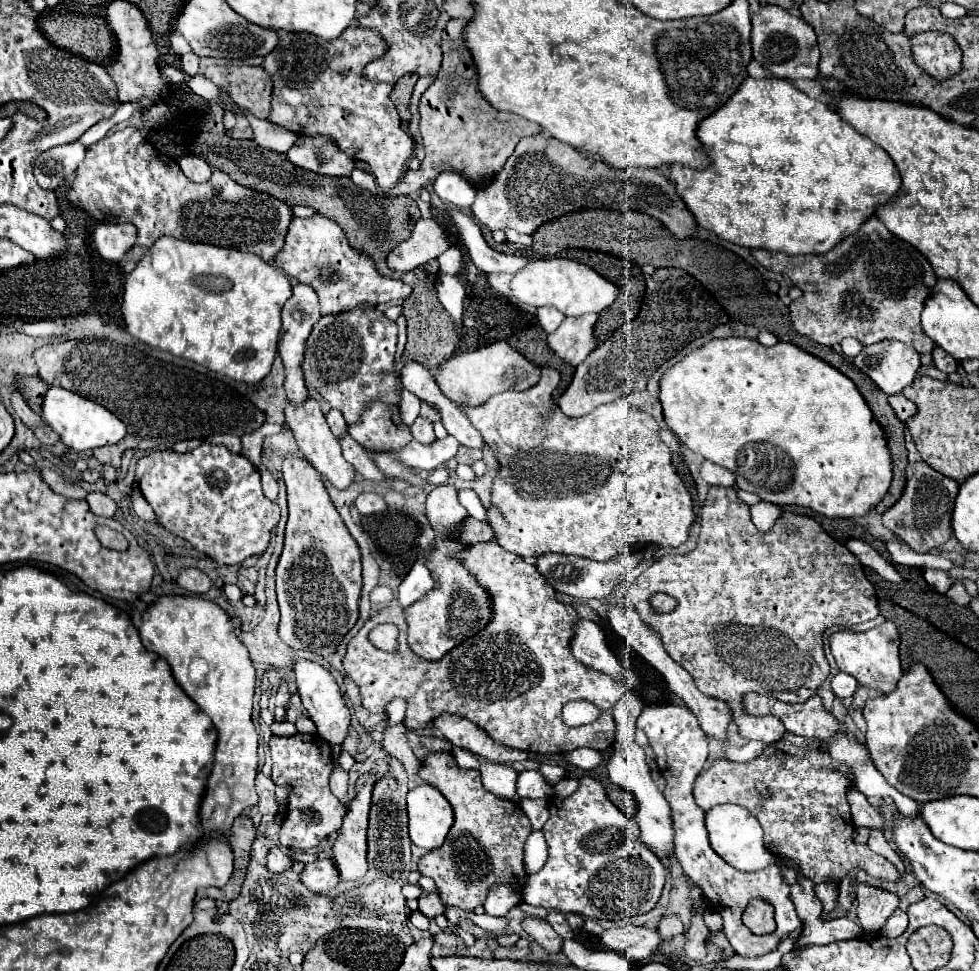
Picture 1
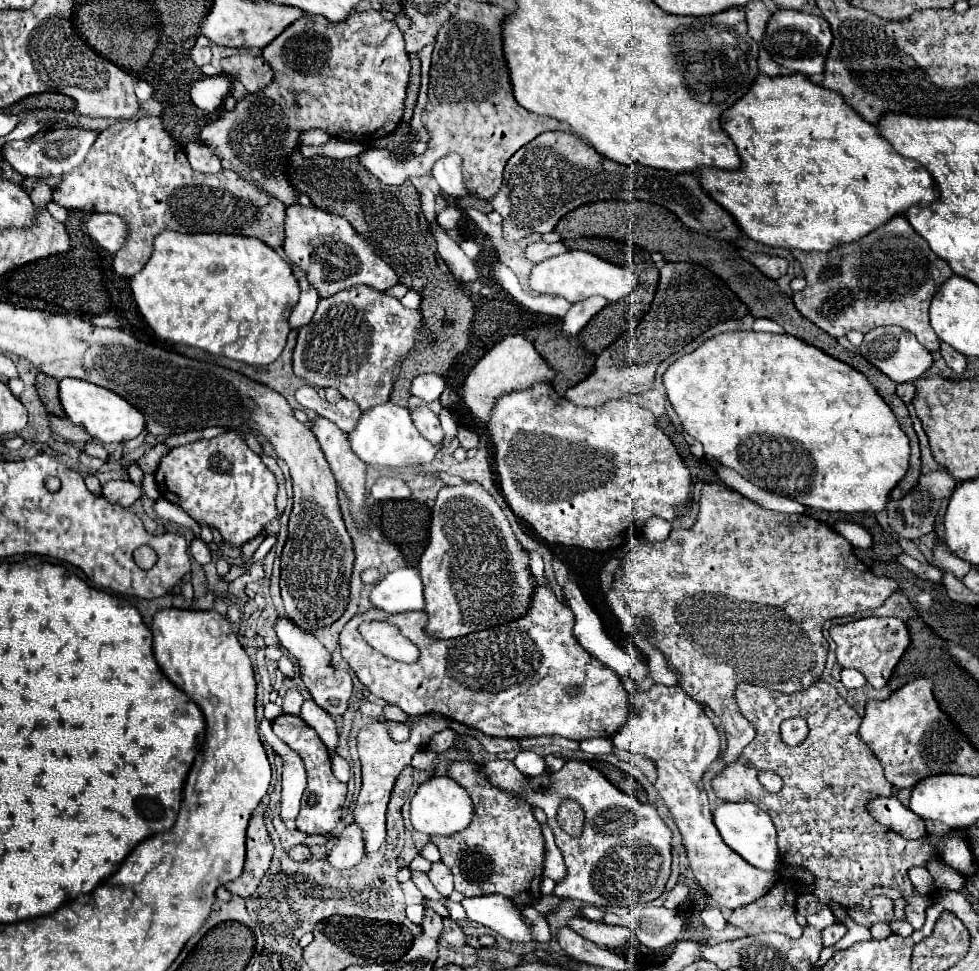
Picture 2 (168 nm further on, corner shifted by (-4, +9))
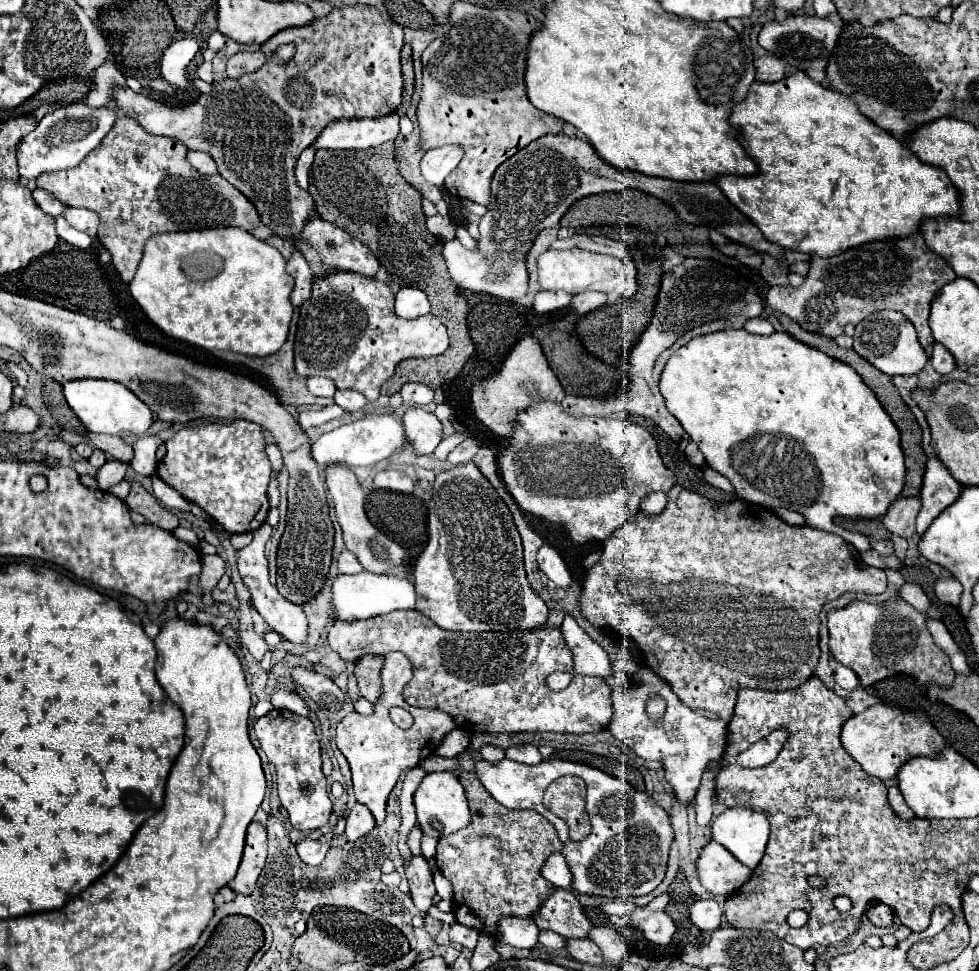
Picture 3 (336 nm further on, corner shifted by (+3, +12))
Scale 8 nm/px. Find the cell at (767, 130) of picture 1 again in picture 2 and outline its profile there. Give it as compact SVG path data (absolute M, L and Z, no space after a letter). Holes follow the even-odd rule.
M758 74L756 82L752 84L752 88L746 92L746 96L742 96L742 100L738 100L728 112L726 118L722 122L722 126L726 128L726 132L730 134L732 142L738 148L738 154L742 158L742 166L738 170L718 170L718 168L702 168L702 188L720 204L724 206L736 220L738 226L742 226L740 230L766 246L774 246L774 248L788 248L788 250L830 250L838 244L848 244L854 240L860 240L862 236L866 236L870 230L880 228L882 224L886 224L886 220L892 220L898 214L904 214L908 208L912 206L928 206L930 202L934 202L938 198L938 186L934 182L934 178L930 176L930 172L910 160L900 156L886 138L882 138L878 134L878 128L866 120L862 120L862 116L858 116L858 112L854 112L854 108L850 108L846 104L846 100L842 100L842 96L834 90L822 88L818 84L812 84L804 74L792 74L792 76L764 76Z

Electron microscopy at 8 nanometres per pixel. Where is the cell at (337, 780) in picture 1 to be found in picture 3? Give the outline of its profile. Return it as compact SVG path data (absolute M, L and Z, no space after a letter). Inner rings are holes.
M275 691L273 695L271 695L271 703L273 703L273 707L275 709L289 709L289 711L293 711L293 713L297 713L297 715L303 715L303 717L311 717L309 713L309 705L297 695L297 693L293 693L293 691Z

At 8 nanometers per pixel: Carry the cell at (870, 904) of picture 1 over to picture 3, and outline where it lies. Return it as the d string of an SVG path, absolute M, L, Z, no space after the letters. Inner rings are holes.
M883 903L871 905L867 915L869 915L869 921L877 927L889 927L893 923L893 911L891 911L891 907L887 907Z

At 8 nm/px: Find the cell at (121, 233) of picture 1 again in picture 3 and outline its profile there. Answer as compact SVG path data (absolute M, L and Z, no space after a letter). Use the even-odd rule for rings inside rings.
M67 207L65 211L65 219L69 221L71 227L87 233L89 237L97 237L97 229L99 229L99 215L91 209L75 209L75 207Z

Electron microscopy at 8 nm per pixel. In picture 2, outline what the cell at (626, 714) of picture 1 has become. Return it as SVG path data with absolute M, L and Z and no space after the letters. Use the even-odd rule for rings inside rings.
M568 580L562 590L576 616L574 636L584 646L584 650L590 652L594 658L598 658L600 662L604 662L608 668L612 668L618 676L630 676L638 684L640 678L634 672L632 658L608 638L598 614L590 608L590 604L586 602L578 584Z

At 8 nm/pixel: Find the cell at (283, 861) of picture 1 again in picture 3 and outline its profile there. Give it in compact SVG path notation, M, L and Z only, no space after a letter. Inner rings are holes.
M303 839L303 841L297 843L297 855L307 865L319 865L323 861L327 849L329 849L327 843L313 841L313 839Z

